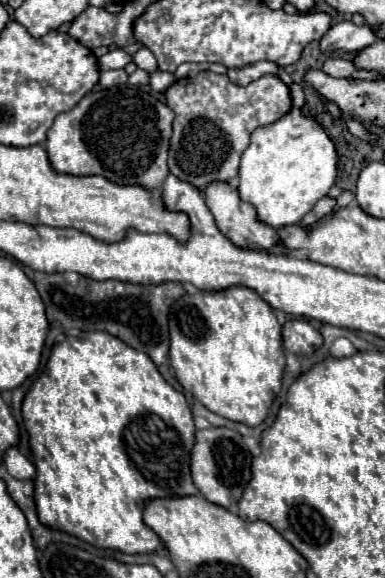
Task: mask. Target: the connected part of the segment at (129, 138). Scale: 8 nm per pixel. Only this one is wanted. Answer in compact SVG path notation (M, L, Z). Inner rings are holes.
M115 86L89 92L73 110L63 112L57 116L53 126L47 132L47 154L51 166L61 174L73 176L89 176L99 174L117 184L141 184L151 192L159 194L169 174L167 168L167 150L169 150L169 136L173 134L173 110L159 102L153 94L137 88L137 86Z

